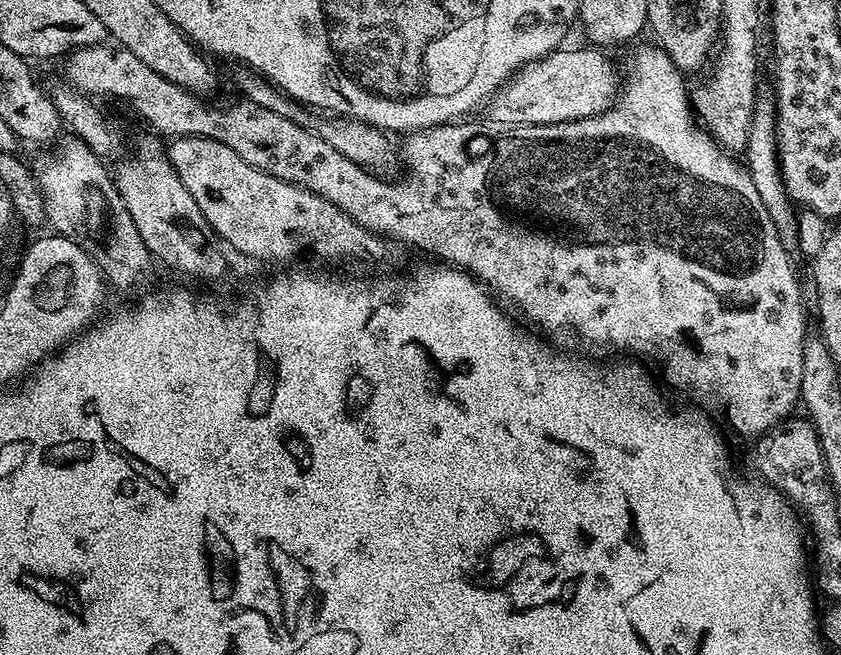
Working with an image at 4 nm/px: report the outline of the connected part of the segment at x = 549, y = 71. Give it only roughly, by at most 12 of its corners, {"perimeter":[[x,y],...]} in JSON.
{"perimeter":[[596,48],[555,49],[495,93],[492,116],[598,116],[622,78]]}

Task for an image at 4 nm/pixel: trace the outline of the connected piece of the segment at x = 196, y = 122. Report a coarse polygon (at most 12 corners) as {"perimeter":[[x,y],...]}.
{"perimeter":[[75,50],[84,89],[132,96],[168,138],[200,136],[199,95],[134,54]]}

